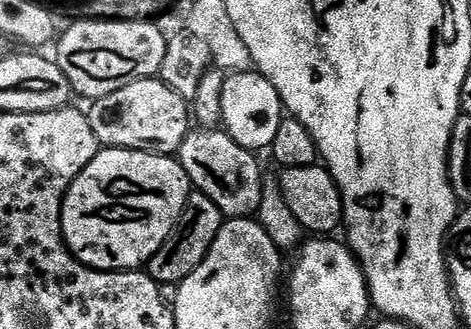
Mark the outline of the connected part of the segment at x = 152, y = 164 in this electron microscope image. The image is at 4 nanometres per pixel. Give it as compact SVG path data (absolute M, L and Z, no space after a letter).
M98 149L91 164L87 164L87 168L83 168L81 175L75 179L65 194L65 203L61 209L61 231L65 234L65 244L84 266L90 266L92 270L141 270L157 255L159 248L163 248L167 236L171 236L171 232L177 227L177 222L181 219L181 213L185 207L185 201L189 198L190 193L189 177L176 157L167 154L148 154L146 150Z

